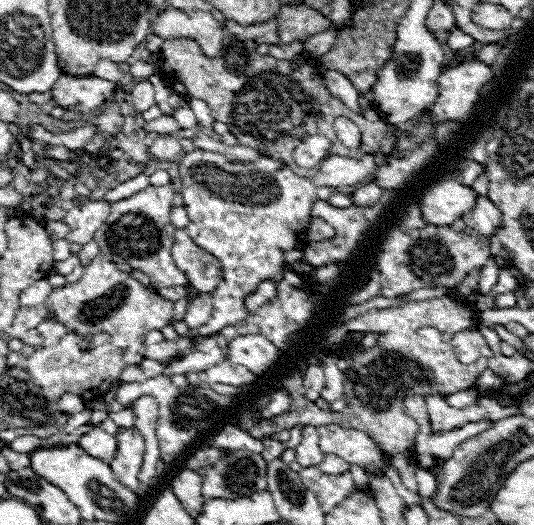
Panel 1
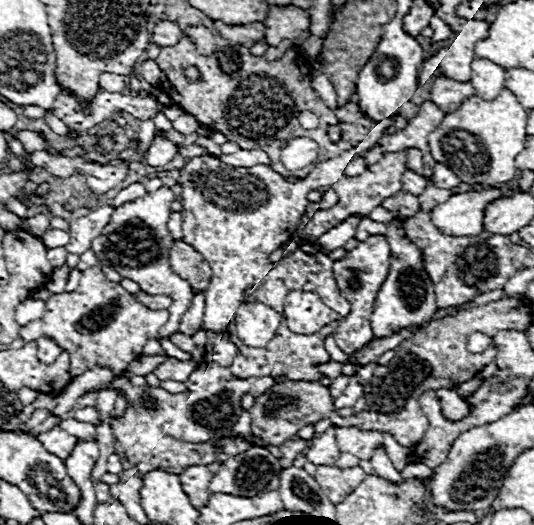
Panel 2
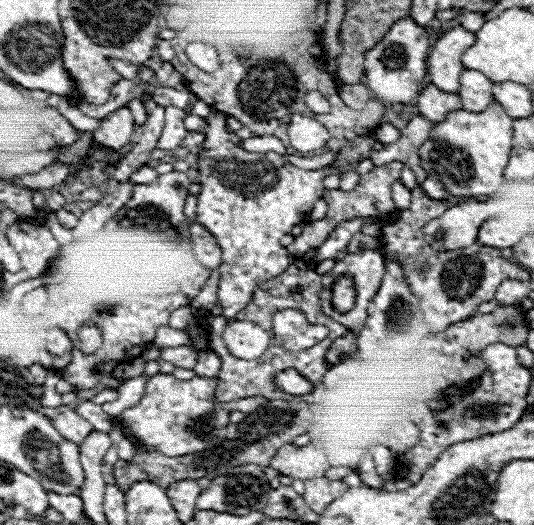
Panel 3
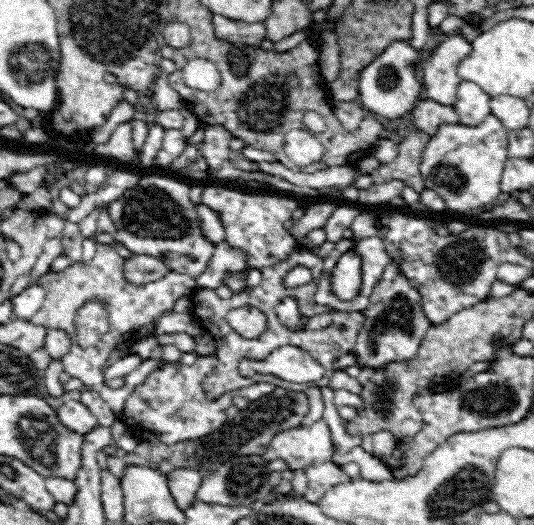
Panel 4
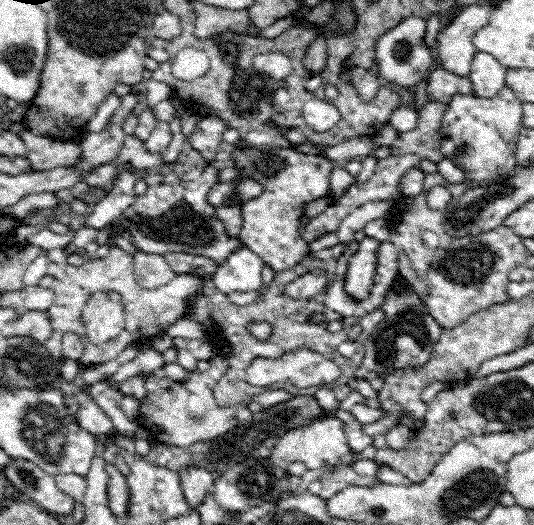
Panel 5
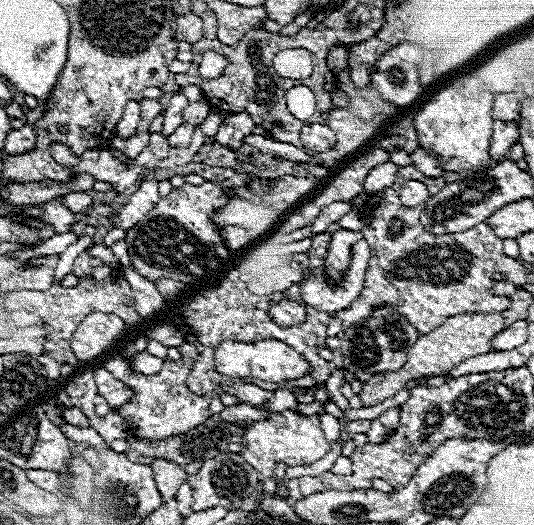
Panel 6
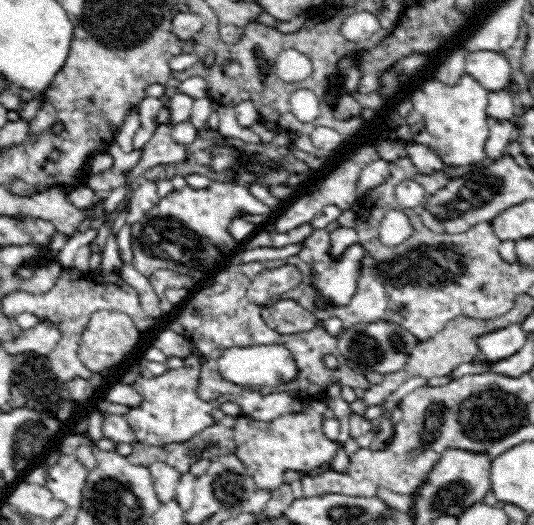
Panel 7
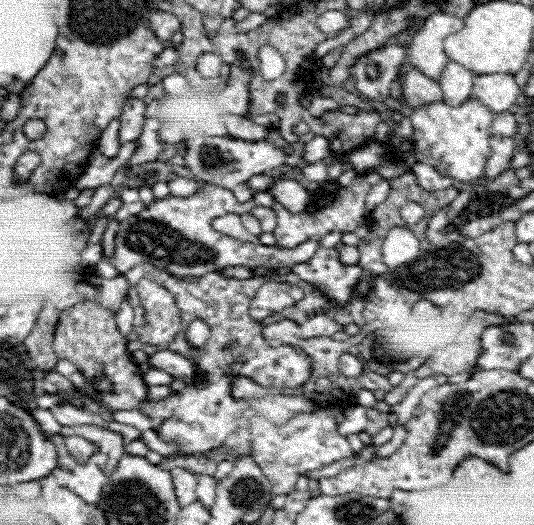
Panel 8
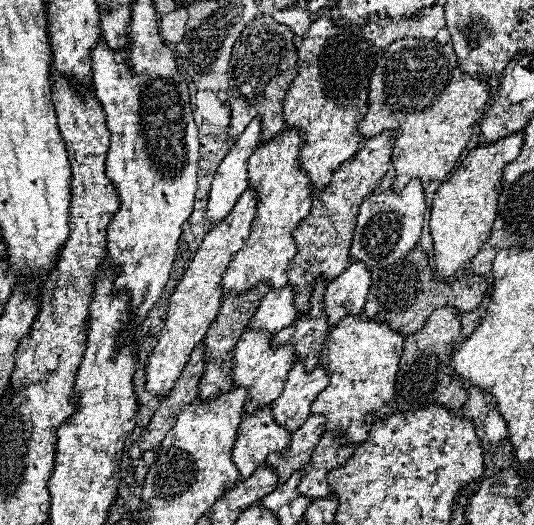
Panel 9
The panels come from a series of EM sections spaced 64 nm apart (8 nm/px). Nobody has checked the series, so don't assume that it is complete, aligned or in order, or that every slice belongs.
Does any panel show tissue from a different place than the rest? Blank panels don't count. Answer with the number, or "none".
9

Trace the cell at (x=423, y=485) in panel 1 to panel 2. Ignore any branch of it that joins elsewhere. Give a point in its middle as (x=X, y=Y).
(x=412, y=470)

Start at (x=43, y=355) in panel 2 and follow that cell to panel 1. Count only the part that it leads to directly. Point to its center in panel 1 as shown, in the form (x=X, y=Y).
(x=52, y=331)

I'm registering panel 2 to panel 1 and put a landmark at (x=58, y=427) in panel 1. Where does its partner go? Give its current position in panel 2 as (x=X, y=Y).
(x=14, y=425)

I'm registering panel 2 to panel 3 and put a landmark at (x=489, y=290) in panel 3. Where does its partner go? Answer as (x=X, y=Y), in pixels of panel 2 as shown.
(x=500, y=275)

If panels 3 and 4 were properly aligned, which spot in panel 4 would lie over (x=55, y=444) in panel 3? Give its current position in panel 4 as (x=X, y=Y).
(x=56, y=434)

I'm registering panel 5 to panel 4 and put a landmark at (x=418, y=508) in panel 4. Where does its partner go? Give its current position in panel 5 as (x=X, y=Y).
(x=431, y=507)

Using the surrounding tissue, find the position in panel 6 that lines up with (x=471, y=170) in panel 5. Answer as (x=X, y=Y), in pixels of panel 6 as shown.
(x=447, y=166)

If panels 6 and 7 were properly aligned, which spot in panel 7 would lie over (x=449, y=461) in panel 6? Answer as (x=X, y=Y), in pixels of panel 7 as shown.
(x=451, y=465)

